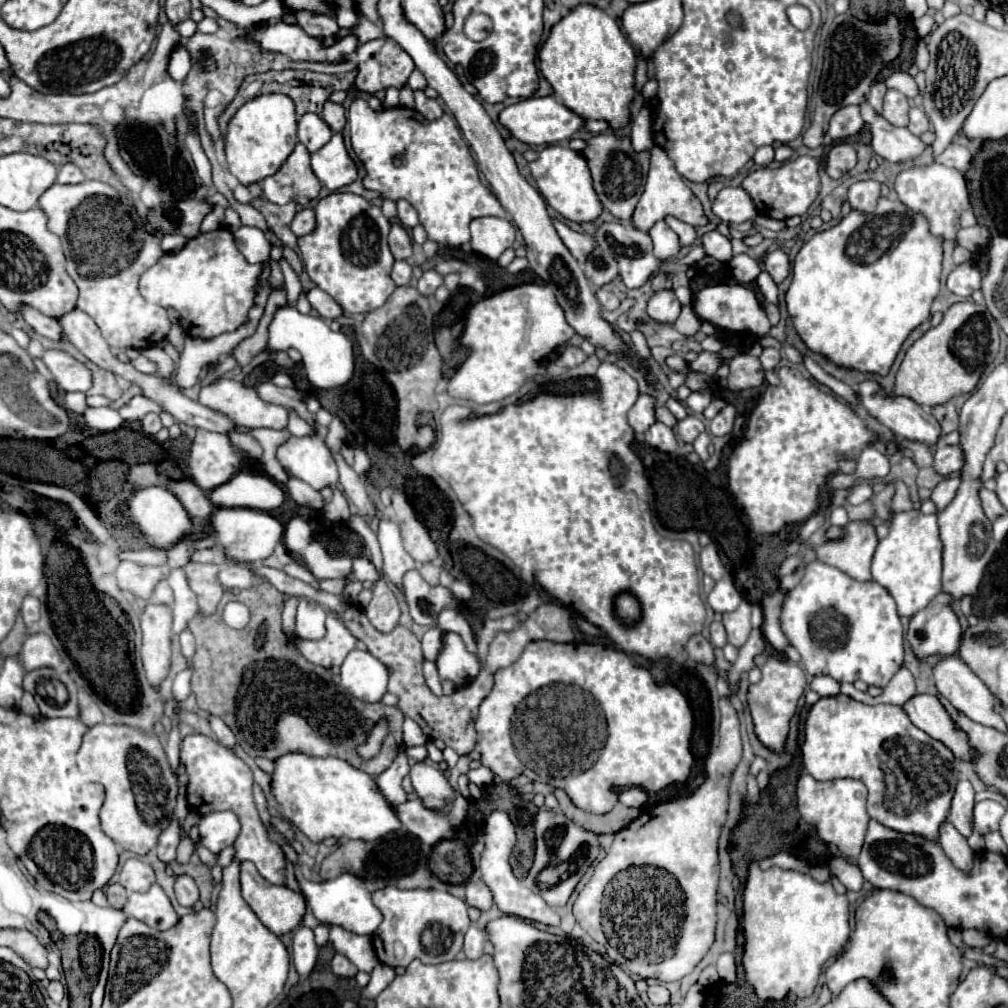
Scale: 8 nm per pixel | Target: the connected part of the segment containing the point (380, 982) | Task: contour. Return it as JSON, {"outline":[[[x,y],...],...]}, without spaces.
{"outline":[[[378,965],[374,971],[372,971],[372,979],[370,979],[370,983],[360,991],[360,997],[364,997],[364,999],[376,999],[378,997],[378,993],[392,981],[396,977],[396,973],[394,973],[394,969],[392,967],[388,967],[388,965]]]}

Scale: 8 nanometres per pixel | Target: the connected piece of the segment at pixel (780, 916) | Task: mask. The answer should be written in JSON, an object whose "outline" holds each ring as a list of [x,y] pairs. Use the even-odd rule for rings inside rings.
{"outline":[[[758,863],[748,867],[748,879],[744,885],[744,969],[746,979],[754,987],[758,999],[762,1001],[780,1001],[788,995],[794,997],[810,997],[816,989],[822,965],[830,957],[842,955],[842,949],[850,935],[848,923],[848,899],[846,895],[838,895],[830,883],[816,883],[810,875],[788,871],[780,867],[760,869]]]}

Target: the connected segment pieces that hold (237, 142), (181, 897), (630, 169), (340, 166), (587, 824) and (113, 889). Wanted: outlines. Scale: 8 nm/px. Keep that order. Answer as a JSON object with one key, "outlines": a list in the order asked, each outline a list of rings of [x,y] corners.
{"outlines":[[[[266,93],[246,101],[228,121],[224,137],[224,151],[228,171],[238,177],[242,185],[250,185],[274,175],[298,143],[296,137],[296,109],[294,101],[284,93]]],[[[176,875],[174,893],[176,893],[176,899],[180,901],[180,905],[192,907],[198,901],[200,891],[198,891],[198,885],[194,883],[194,879],[190,875]]],[[[594,135],[586,141],[586,149],[582,151],[590,173],[592,173],[592,185],[594,191],[602,203],[604,209],[608,209],[616,219],[630,219],[634,213],[634,207],[644,191],[644,175],[648,175],[648,159],[650,151],[620,151],[620,149],[632,149],[630,137],[618,137],[618,135]]],[[[334,133],[320,151],[312,153],[312,171],[318,181],[330,191],[338,191],[358,177],[356,165],[350,159],[340,133]]],[[[554,789],[552,791],[554,797],[558,799],[560,803],[560,809],[562,813],[574,821],[576,825],[580,825],[582,829],[586,831],[592,831],[596,835],[612,835],[616,831],[620,831],[624,825],[632,823],[636,817],[640,817],[640,809],[632,809],[632,807],[626,807],[622,803],[618,803],[610,813],[606,815],[588,815],[586,811],[580,811],[578,807],[574,807],[574,803],[568,799],[568,795],[562,791],[562,789]]],[[[114,883],[114,885],[108,885],[108,889],[106,889],[106,897],[108,897],[110,907],[114,907],[114,909],[122,909],[122,907],[126,905],[128,893],[124,891],[124,887],[120,887],[120,883]]]]}

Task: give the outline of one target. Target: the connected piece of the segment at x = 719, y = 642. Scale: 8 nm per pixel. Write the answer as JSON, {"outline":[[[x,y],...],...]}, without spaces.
{"outline":[[[714,621],[714,623],[710,625],[710,643],[712,643],[714,647],[724,647],[724,645],[726,645],[726,629],[724,629],[724,625],[718,623],[718,621]]]}

